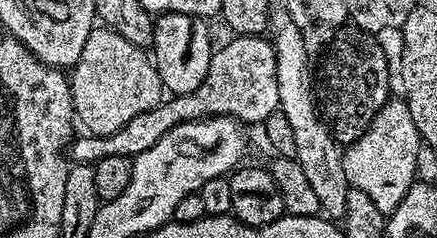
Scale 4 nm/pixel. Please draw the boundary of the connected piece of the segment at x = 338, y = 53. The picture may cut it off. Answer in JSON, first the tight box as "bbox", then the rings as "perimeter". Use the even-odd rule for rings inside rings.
{"bbox":[317,26,393,147],"perimeter":[[[358,26],[334,31],[331,43],[323,54],[323,63],[317,66],[317,98],[321,103],[321,117],[340,147],[356,142],[369,128],[369,124],[388,102],[393,82],[393,66],[387,63],[380,39]]]}

